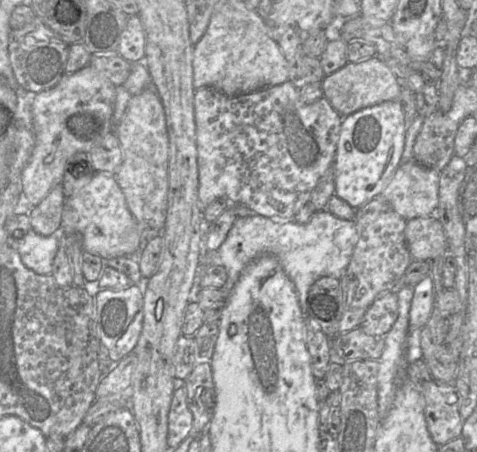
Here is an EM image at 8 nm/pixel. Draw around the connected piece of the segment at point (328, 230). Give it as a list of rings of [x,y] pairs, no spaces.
[[[327,210],[315,212],[312,218],[305,224],[299,224],[295,219],[269,218],[259,214],[237,217],[225,241],[218,250],[222,266],[226,269],[228,275],[226,283],[219,289],[223,293],[224,298],[228,299],[248,264],[263,255],[273,255],[279,260],[285,273],[294,283],[302,313],[306,316],[308,315],[307,299],[312,285],[324,276],[340,279],[346,272],[357,241],[358,234],[355,221],[340,219]]]

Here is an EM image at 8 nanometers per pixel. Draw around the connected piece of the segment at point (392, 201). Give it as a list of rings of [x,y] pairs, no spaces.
[[[415,160],[401,163],[379,196],[406,221],[429,217],[438,205],[439,176],[440,172],[424,167]]]

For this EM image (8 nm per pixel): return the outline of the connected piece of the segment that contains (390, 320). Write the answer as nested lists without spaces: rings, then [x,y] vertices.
[[[395,291],[380,294],[367,309],[360,327],[372,336],[385,336],[398,317],[398,300]]]

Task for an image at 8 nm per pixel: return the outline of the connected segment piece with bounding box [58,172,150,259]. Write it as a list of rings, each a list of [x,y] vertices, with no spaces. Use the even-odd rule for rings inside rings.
[[[97,172],[91,181],[65,198],[59,232],[82,234],[83,251],[103,259],[137,256],[141,250],[141,236],[147,225],[139,224],[128,209],[125,196],[114,174]]]

